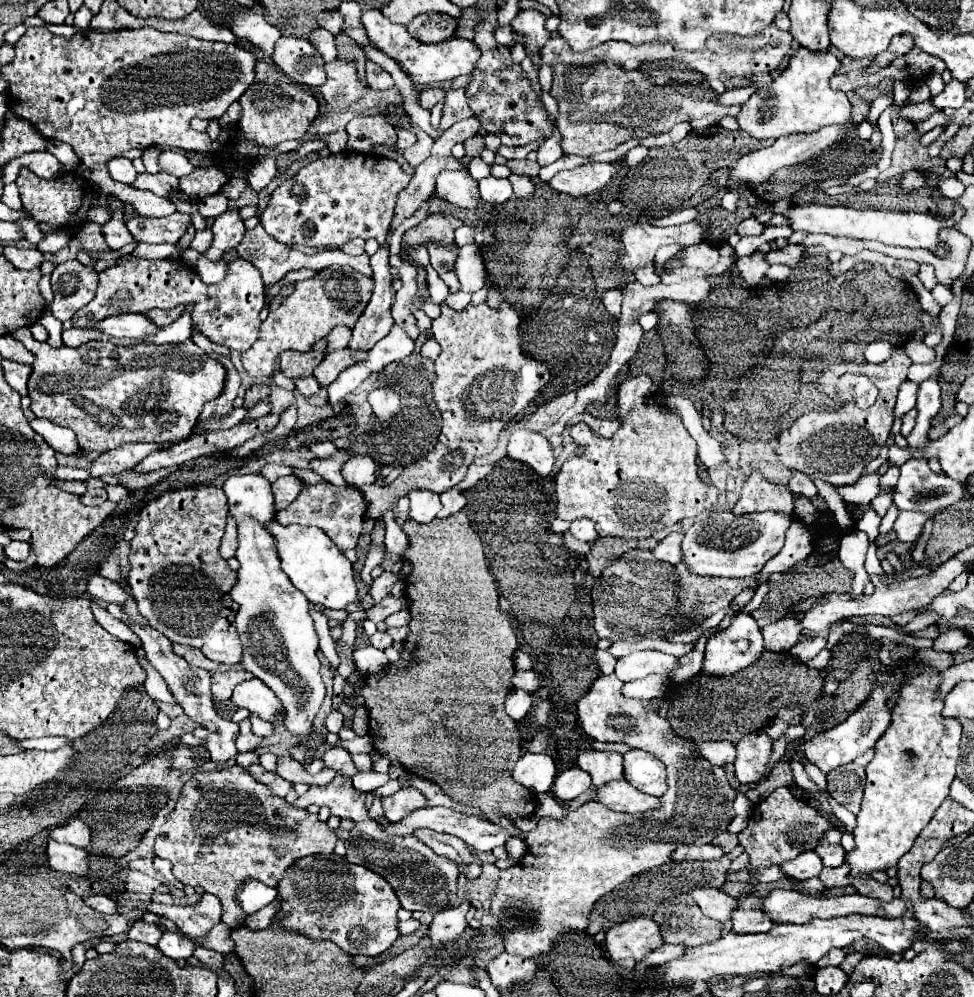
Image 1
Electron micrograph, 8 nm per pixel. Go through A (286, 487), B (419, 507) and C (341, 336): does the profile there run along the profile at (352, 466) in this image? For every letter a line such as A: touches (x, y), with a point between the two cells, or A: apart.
A: apart
B: apart
C: apart

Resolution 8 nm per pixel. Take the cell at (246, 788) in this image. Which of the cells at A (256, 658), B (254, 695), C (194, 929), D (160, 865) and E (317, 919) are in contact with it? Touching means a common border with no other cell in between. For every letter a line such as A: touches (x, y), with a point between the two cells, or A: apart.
A: apart
B: apart
C: touches (220, 902)
D: touches (171, 867)
E: touches (297, 859)

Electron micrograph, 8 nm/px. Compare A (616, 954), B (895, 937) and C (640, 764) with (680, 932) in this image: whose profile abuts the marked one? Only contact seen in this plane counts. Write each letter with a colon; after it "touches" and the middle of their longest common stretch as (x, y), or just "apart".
A: touches (660, 928)
B: touches (706, 943)
C: apart

